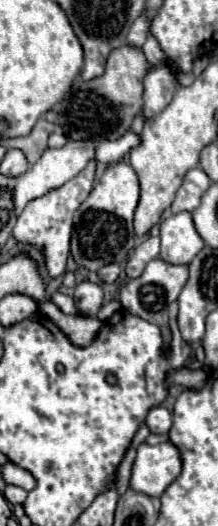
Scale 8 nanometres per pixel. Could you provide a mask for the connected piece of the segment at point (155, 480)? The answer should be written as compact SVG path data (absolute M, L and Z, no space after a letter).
M143 442L137 448L137 456L133 462L133 474L131 474L131 488L135 492L147 494L147 496L161 496L163 490L177 480L177 476L181 474L181 452L173 442L161 442L161 444L147 444Z

